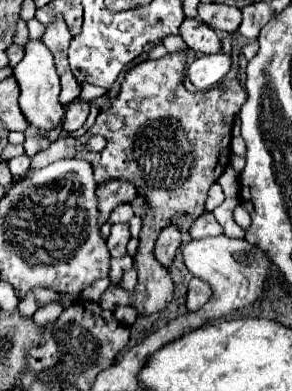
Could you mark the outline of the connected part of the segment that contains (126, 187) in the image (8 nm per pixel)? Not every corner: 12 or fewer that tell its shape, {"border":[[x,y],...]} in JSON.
{"border":[[109,181],[97,187],[99,227],[121,203],[137,197],[127,181]]}

